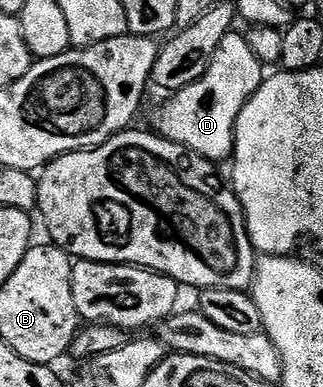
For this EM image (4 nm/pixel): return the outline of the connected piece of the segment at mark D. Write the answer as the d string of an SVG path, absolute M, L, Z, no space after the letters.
M239 30L228 32L218 50L214 50L214 58L210 58L206 74L202 74L198 82L190 82L190 86L180 88L167 97L168 101L160 112L159 135L191 152L197 152L205 160L227 161L236 147L238 118L248 99L258 91L265 79L265 65L261 64L254 50L250 50L247 35Z

